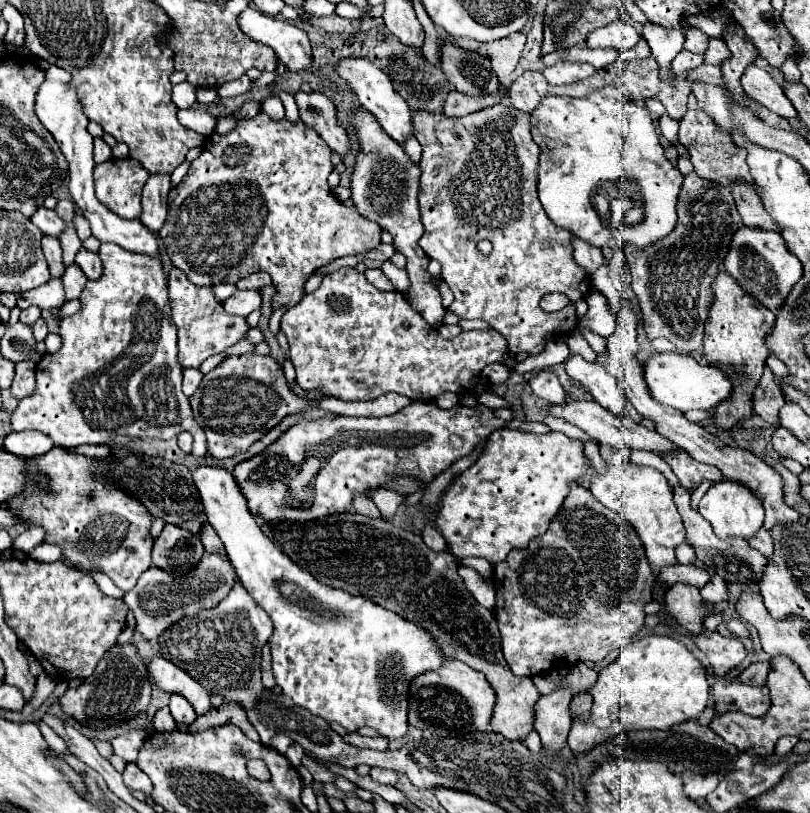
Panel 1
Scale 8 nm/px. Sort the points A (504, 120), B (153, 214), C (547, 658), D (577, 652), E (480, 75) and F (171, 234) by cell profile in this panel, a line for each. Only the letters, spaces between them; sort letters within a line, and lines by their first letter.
A
B
C D
E
F

